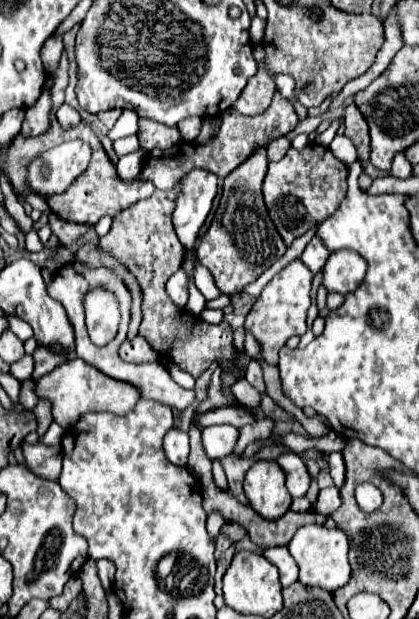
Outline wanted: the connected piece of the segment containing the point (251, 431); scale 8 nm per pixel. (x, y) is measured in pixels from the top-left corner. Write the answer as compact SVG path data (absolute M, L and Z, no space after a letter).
M260 420L260 422L254 422L254 424L248 424L248 426L238 428L240 436L238 436L238 442L236 442L232 454L242 454L244 448L246 448L250 442L254 442L254 440L258 440L258 438L262 440L262 438L270 436L272 428L274 428L272 420Z

